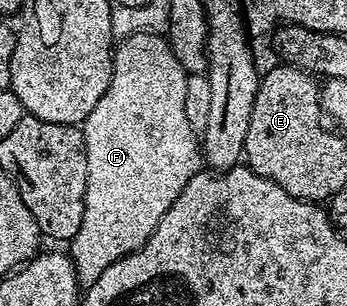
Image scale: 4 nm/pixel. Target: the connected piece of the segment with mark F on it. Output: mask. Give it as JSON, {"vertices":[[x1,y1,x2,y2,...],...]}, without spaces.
{"vertices":[[136,31,119,40,112,56,112,76,106,93,82,124,86,149,86,197,82,225,70,241,70,258,81,284,92,283,114,261,137,251,186,189,186,181,202,169,202,147,197,132,186,119,185,96,188,77,184,66,163,34]]}

